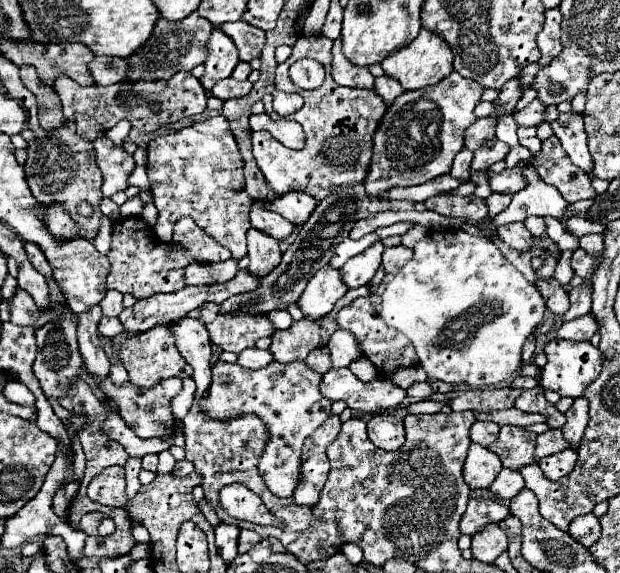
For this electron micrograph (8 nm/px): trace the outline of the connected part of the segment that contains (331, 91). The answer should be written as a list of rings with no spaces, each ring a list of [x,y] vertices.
[[[301,35],[297,43],[293,45],[293,55],[277,65],[275,75],[275,89],[279,91],[295,91],[299,93],[299,87],[295,87],[289,79],[289,67],[303,59],[315,59],[323,63],[325,67],[325,81],[317,91],[301,91],[305,105],[289,115],[287,119],[293,119],[301,123],[307,139],[305,147],[299,151],[287,149],[281,145],[269,131],[257,131],[253,133],[253,155],[263,171],[269,187],[277,195],[285,195],[289,191],[299,191],[315,197],[317,201],[329,197],[331,193],[339,191],[341,187],[355,187],[363,183],[369,161],[371,161],[371,145],[373,145],[373,133],[381,121],[381,117],[387,111],[387,105],[383,97],[375,89],[353,89],[337,85],[331,77],[331,47],[333,41],[323,35]]]

